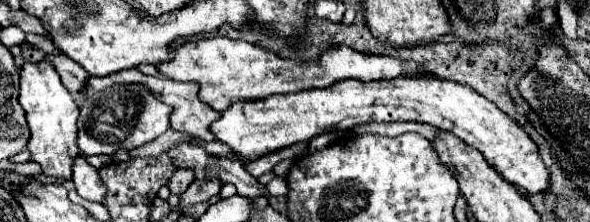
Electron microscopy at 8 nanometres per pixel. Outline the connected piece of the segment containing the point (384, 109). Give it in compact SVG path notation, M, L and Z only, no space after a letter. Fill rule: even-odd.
M434 75L424 77L396 77L390 81L338 81L326 89L308 89L298 91L292 95L274 95L258 101L240 101L230 105L230 109L222 111L222 117L210 125L210 131L216 135L218 141L230 145L230 149L242 157L244 161L258 159L270 151L290 147L300 141L308 141L320 133L328 133L334 129L350 129L360 123L370 121L418 121L434 125L442 131L454 133L458 139L462 139L466 145L478 149L484 159L512 185L516 185L522 193L542 193L550 187L550 171L546 171L546 165L538 153L538 145L528 137L528 133L506 113L502 113L492 101L482 97L480 93L474 93L468 85L458 85L454 81L442 81Z

